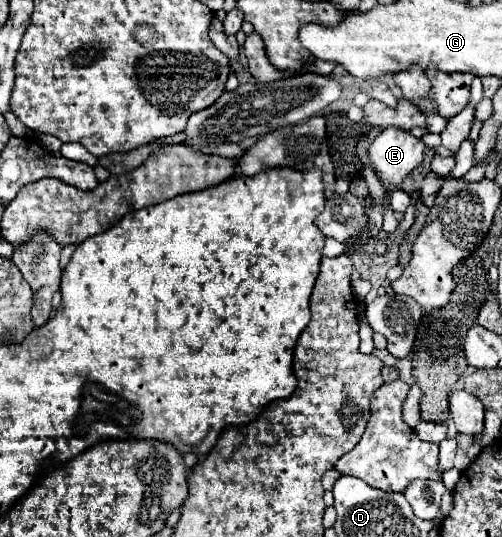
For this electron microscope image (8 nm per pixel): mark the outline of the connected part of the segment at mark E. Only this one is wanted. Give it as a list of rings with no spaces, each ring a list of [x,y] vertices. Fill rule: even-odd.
[[[394,126],[376,136],[368,152],[386,192],[390,192],[390,186],[398,186],[416,166],[422,164],[426,148],[428,146],[422,142],[422,138]]]

